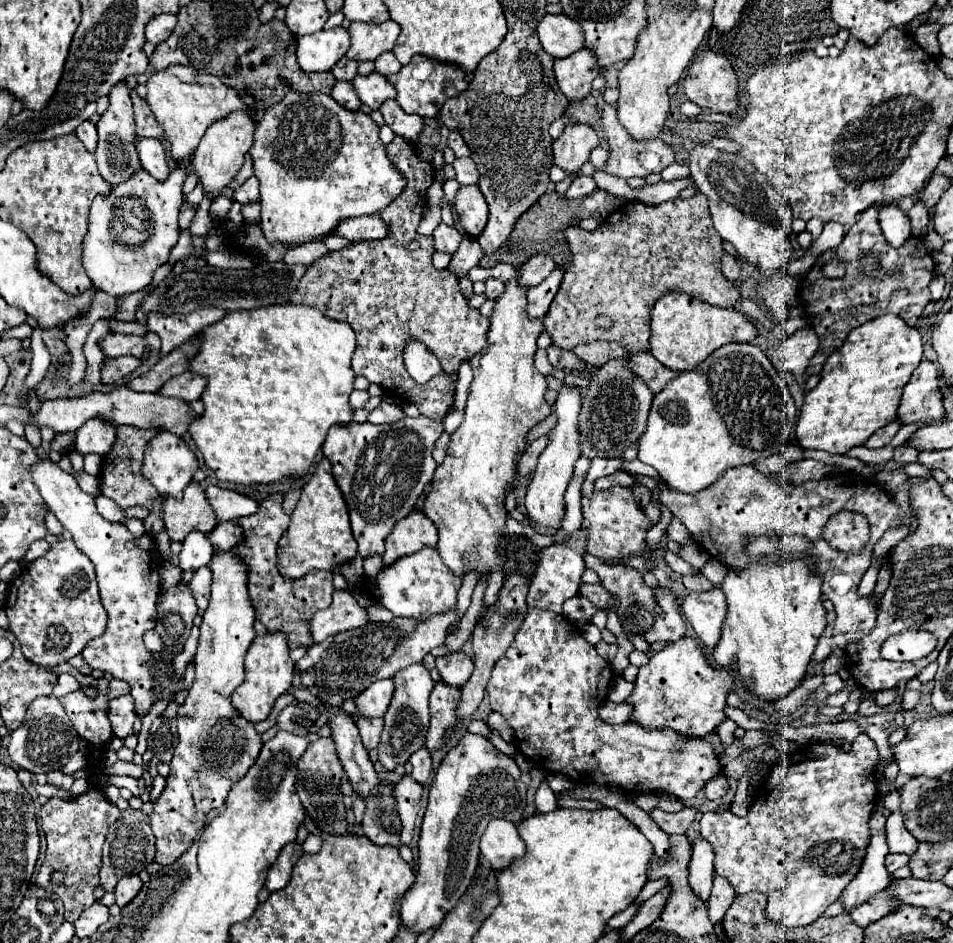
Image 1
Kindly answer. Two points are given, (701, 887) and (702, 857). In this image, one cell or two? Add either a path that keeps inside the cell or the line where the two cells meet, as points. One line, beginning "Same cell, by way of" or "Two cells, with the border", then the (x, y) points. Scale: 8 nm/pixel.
Same cell, by way of (702, 872)

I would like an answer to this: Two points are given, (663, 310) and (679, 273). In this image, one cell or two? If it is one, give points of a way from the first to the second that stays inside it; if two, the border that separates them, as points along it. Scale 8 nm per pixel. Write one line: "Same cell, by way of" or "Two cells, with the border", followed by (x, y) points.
Two cells, with the border (649, 351), (650, 313), (655, 302), (661, 296), (678, 292), (688, 294), (697, 300), (702, 300), (721, 308), (735, 307)

